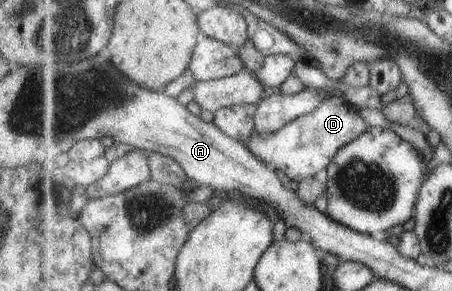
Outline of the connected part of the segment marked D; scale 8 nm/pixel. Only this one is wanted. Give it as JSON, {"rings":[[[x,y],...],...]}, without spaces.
{"rings":[[[336,95],[328,98],[316,111],[299,117],[279,132],[262,135],[255,131],[246,145],[268,165],[301,183],[318,175],[322,169],[328,170],[339,150],[372,129],[359,110],[344,96]]]}

